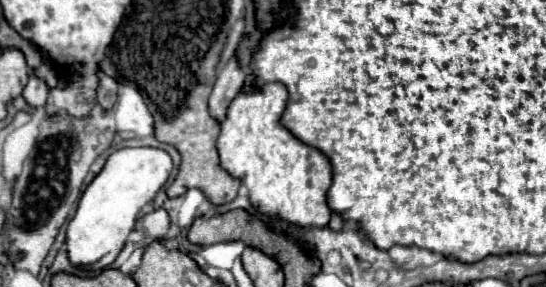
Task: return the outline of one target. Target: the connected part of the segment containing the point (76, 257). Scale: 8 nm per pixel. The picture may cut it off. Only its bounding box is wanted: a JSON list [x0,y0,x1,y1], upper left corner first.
[66,147,172,271]

